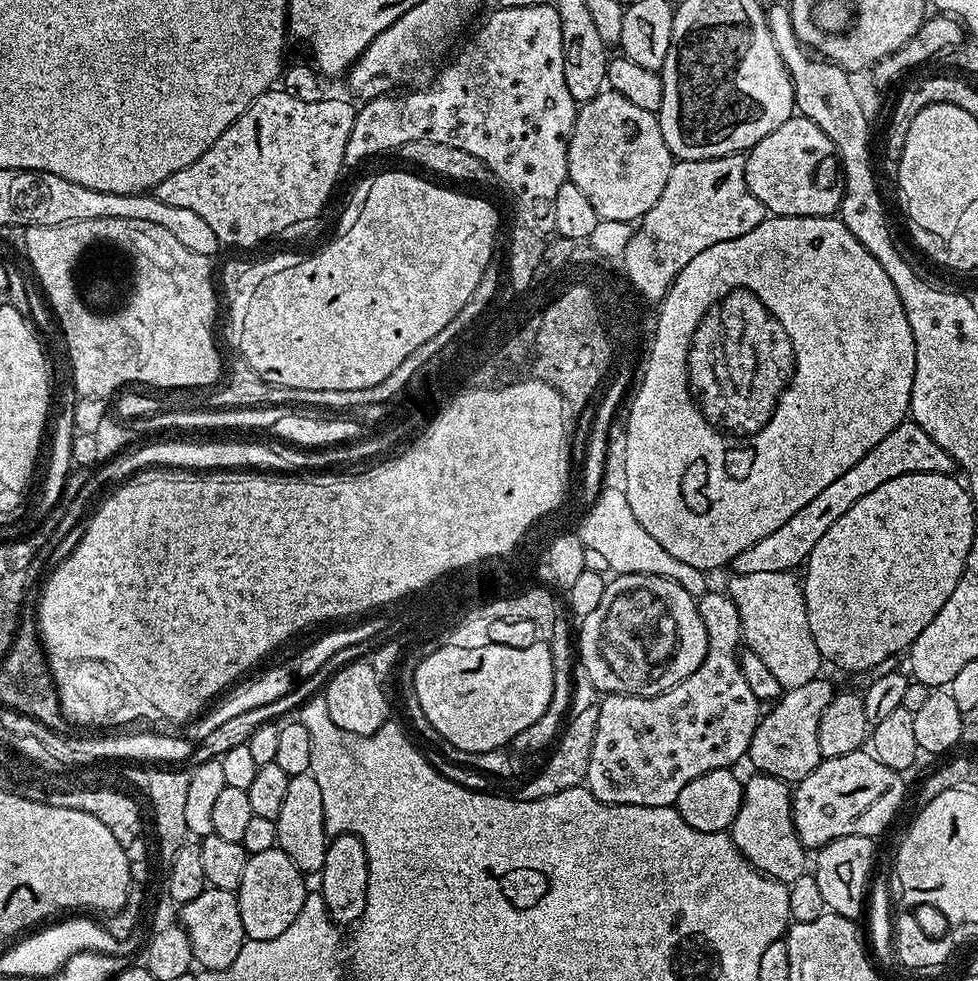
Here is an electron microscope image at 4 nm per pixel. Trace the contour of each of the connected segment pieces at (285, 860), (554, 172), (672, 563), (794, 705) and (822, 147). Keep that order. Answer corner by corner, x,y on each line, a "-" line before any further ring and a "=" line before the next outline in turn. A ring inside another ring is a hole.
279,846
253,851
246,862
246,871
242,873
242,886
236,893
236,901
242,914
244,934
250,940
269,940
278,938
302,910
302,902
307,898
309,889
304,888
305,873
290,862
290,858
=
546,2
542,6
522,6
521,8
497,7
496,12
488,16
488,21
469,38
464,44
464,49
456,56
453,64
448,64
437,71
431,84
417,87
407,94
379,96
373,100
365,100
356,109
354,118
354,130
350,130
350,138
346,142
345,165
352,166
367,156
376,156
379,152
398,150
406,146
406,142
442,142
442,146
454,146
457,150
466,150
466,154
474,154
474,158
482,158
486,166
493,174
495,183
500,183
510,195
516,199
516,208
520,211
519,218
526,222
533,231
548,234
554,229
554,197
558,194
558,186
569,183
568,178
568,143
572,127
576,121
578,102
574,97
567,94
552,96
552,60
559,61
564,54
562,46
562,22
558,18
558,10
551,3
=
619,483
612,484
609,488
601,487
596,493
596,501
588,508
584,521
580,524
578,535
585,548
601,552
606,557
609,569
616,574
650,574
670,578
682,586
691,596
701,597
709,591
710,584
706,577
705,569
689,566
674,558
667,550
662,550
658,542
634,518
634,510
630,510
630,502
626,498
623,487
=
817,678
789,687
780,699
771,705
772,708
763,713
756,725
752,741
748,747
747,759
757,773
773,776
785,782
798,782
806,778
820,765
821,754
818,746
818,722
822,710
832,700
834,689
825,678
=
799,114
748,149
744,177
765,209
778,216
836,216
844,197
844,174
834,142
813,120

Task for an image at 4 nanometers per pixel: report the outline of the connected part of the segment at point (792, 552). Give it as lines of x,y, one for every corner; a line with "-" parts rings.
902,422
897,428
890,430
890,434
886,434
886,438
878,442
878,446
862,454
862,458
858,458
858,462
854,462
854,466
846,470
846,474
834,478
834,482
830,482
826,490
820,491
810,502
806,502
806,506
802,506
802,510
798,510
794,518
782,522
782,526
778,526
774,534
758,538
754,546
746,546
746,550
733,557
730,563
731,571
741,576
792,572
796,567
799,569
807,561
814,546
818,546
818,538
822,538
822,534
826,534
826,530
830,530
830,526
834,526
834,522
838,522
838,518
842,518
842,514
846,514
846,510
850,510
850,506
854,506
858,498
866,498
866,494
870,494
870,490
878,490
882,482
890,482
890,478
902,478
902,474
951,473
953,468
952,456
946,454
946,450
942,450
942,446
938,446
938,442
934,442
934,438
930,438
930,434
922,430
922,426

